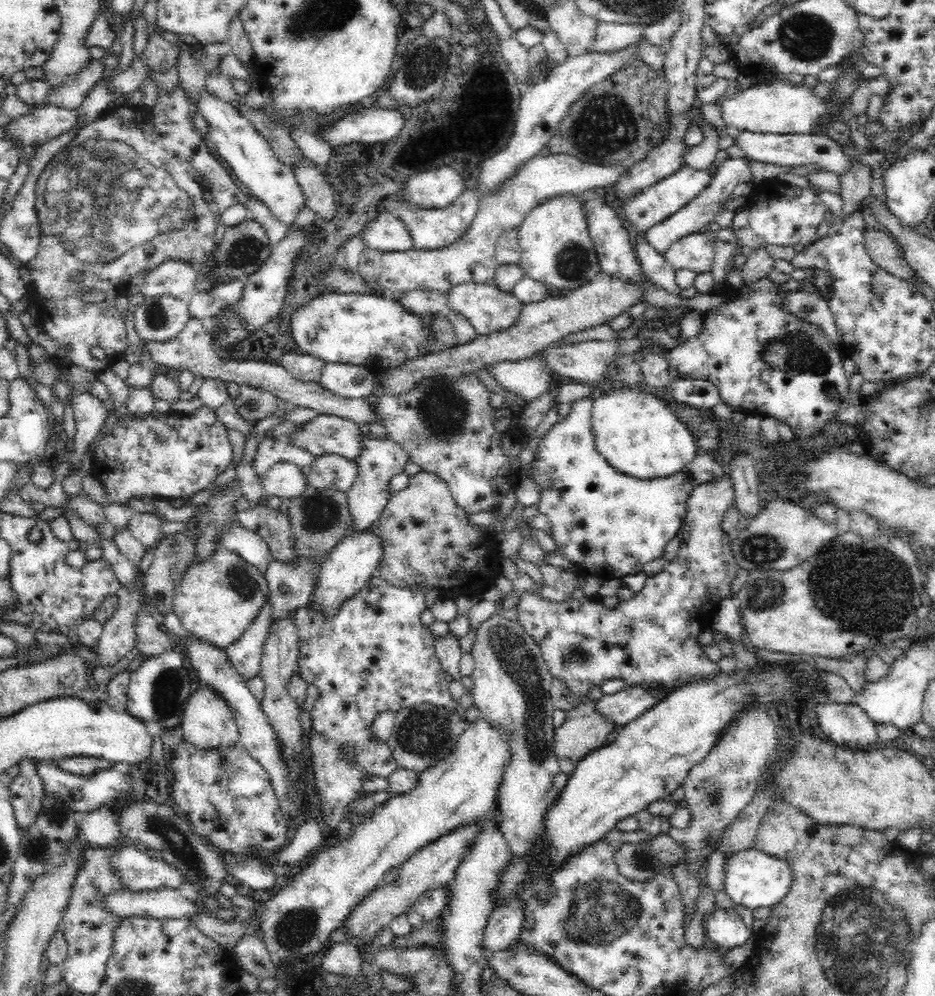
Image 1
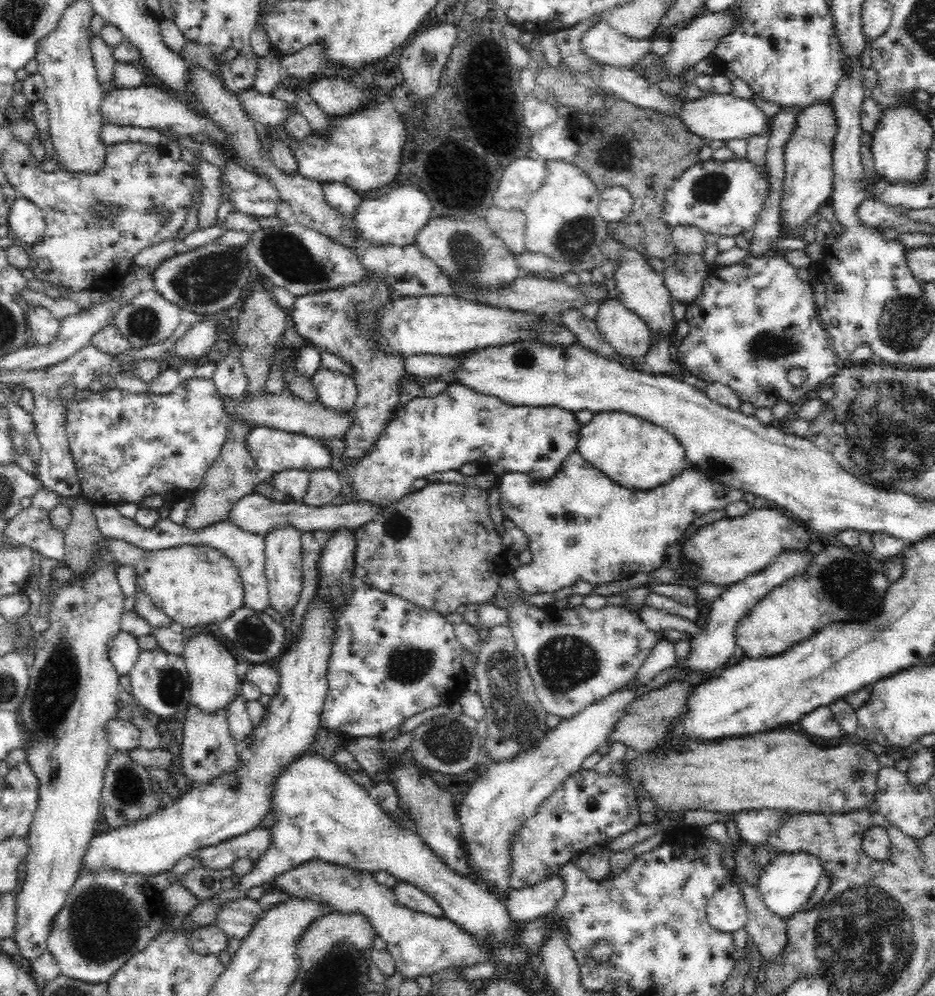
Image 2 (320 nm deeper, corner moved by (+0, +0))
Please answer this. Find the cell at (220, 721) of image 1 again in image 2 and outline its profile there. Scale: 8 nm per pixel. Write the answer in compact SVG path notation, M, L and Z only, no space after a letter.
M208 630L192 636L184 647L181 657L190 679L190 704L207 715L214 715L227 708L238 694L243 680L236 674L237 662L234 656L226 649L222 640Z

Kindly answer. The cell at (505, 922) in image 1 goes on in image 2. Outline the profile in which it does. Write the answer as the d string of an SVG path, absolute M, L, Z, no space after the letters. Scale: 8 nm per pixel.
M548 877L538 884L533 886L522 888L520 890L511 890L508 897L504 900L504 904L512 921L518 923L518 925L526 925L536 921L538 918L542 918L544 914L554 910L556 901L560 900L563 896L563 885L556 877Z

